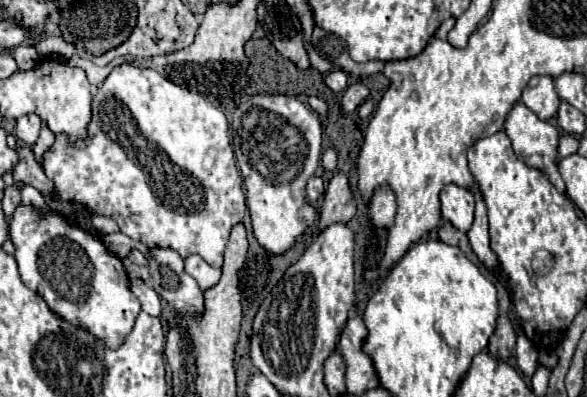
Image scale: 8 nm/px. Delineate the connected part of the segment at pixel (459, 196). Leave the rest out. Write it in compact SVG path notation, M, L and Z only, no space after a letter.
M448 184L440 192L442 216L462 232L468 232L474 220L474 196L470 190Z

